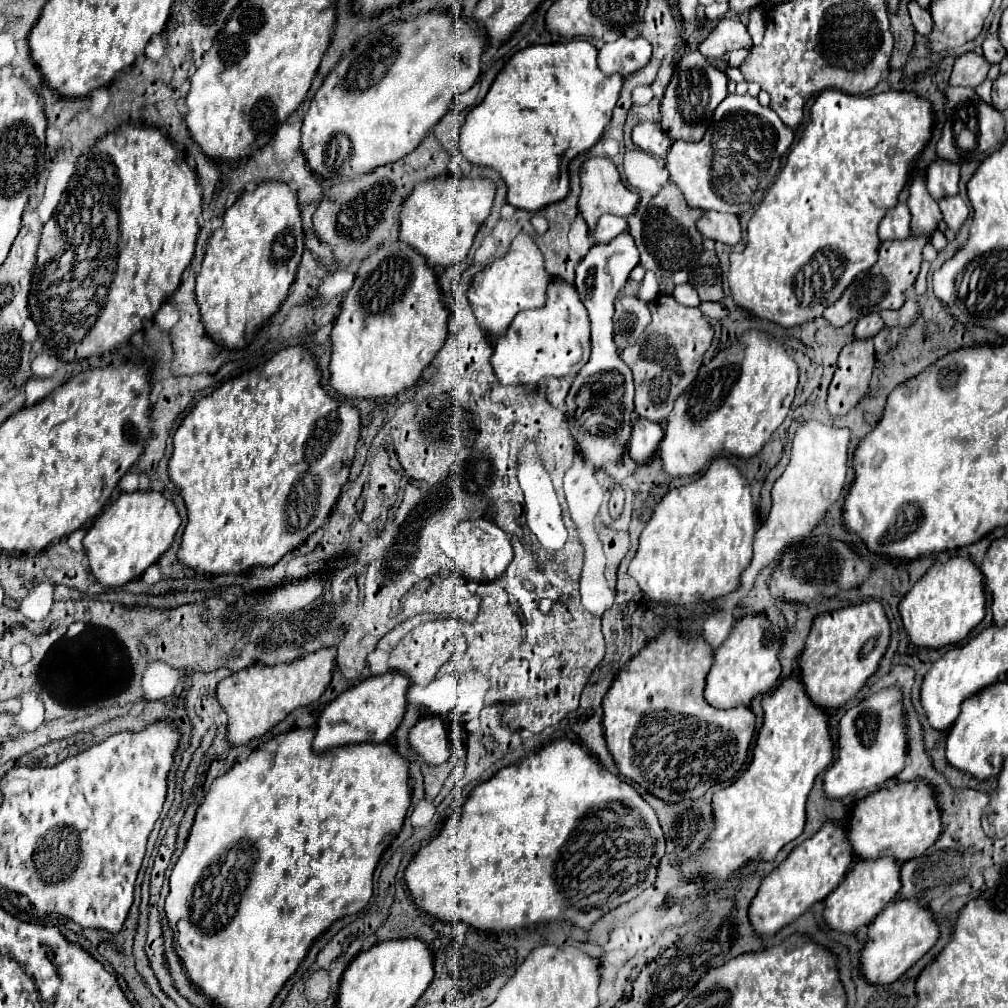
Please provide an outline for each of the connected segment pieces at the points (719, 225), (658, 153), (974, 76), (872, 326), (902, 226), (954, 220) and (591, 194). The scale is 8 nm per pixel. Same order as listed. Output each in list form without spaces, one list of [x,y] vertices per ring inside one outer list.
[[[705,213],[697,221],[697,229],[703,237],[711,241],[719,241],[725,245],[737,245],[741,241],[741,227],[739,219],[729,213]]]
[[[645,121],[645,123],[639,123],[635,129],[633,129],[633,145],[655,155],[655,157],[665,157],[667,151],[669,151],[669,137],[663,133],[661,125],[655,123],[655,121]]]
[[[973,51],[965,53],[965,55],[957,57],[955,67],[951,71],[949,85],[979,89],[983,85],[983,81],[987,79],[987,71],[989,71],[989,63],[985,61],[983,55],[977,55]]]
[[[871,313],[871,315],[865,315],[857,321],[855,325],[855,339],[873,339],[881,329],[883,329],[883,321],[879,317],[879,313]]]
[[[899,203],[895,209],[889,209],[885,219],[879,223],[879,239],[893,241],[909,237],[909,223],[911,223],[911,213],[905,203]]]
[[[957,195],[957,197],[945,197],[945,199],[941,199],[939,207],[941,207],[941,213],[943,213],[945,225],[957,235],[959,229],[963,227],[963,223],[967,221],[967,217],[969,217],[967,205]]]
[[[587,159],[581,167],[581,195],[579,195],[579,213],[585,219],[587,227],[593,229],[597,219],[603,213],[619,213],[619,215],[627,215],[627,213],[635,213],[635,207],[639,203],[639,195],[625,189],[625,185],[621,183],[621,177],[613,165],[611,159]]]

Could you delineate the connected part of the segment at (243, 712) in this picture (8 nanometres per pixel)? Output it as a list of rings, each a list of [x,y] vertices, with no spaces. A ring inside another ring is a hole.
[[[327,647],[315,653],[309,653],[305,657],[299,657],[297,661],[291,661],[291,663],[251,665],[223,679],[217,685],[217,699],[225,707],[229,717],[229,723],[227,723],[229,743],[241,745],[255,737],[261,737],[273,725],[283,721],[293,709],[305,707],[317,701],[331,683],[335,655],[337,655],[337,649]]]

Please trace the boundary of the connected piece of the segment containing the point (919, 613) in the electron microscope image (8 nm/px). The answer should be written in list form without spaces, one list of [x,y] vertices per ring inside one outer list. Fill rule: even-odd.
[[[961,555],[935,563],[901,599],[899,613],[909,641],[919,647],[945,647],[963,641],[985,617],[985,579],[979,567]]]

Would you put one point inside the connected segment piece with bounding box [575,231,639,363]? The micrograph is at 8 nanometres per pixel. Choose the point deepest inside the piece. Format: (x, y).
(603, 273)

